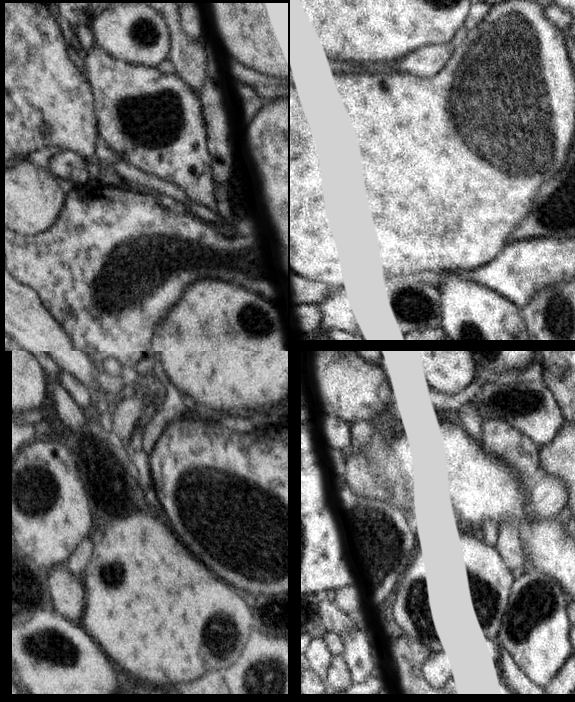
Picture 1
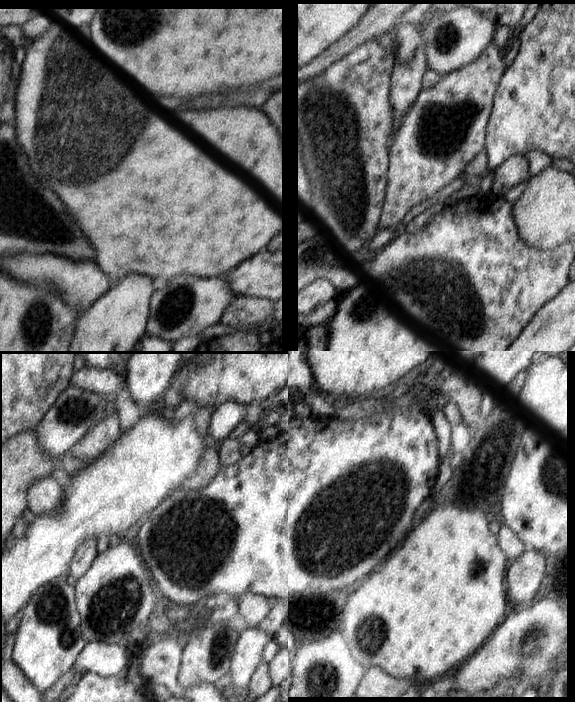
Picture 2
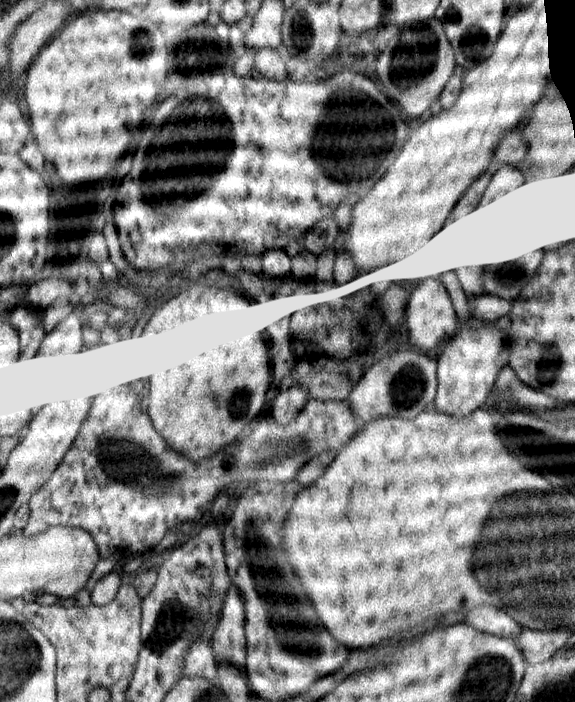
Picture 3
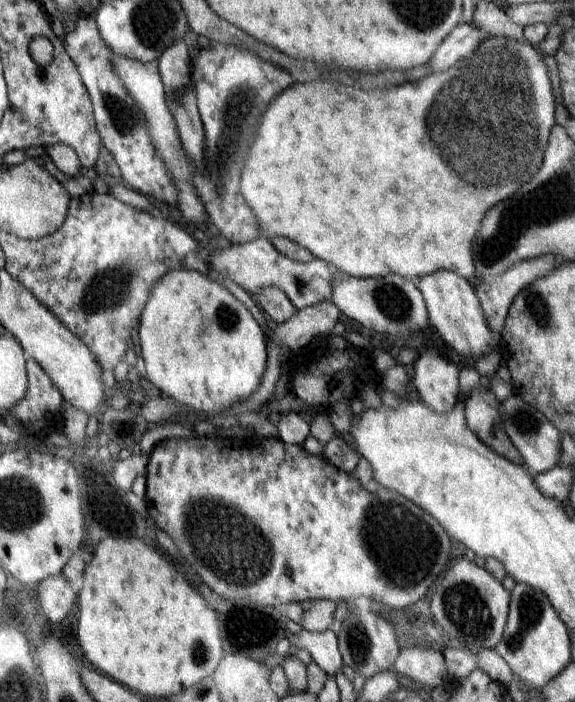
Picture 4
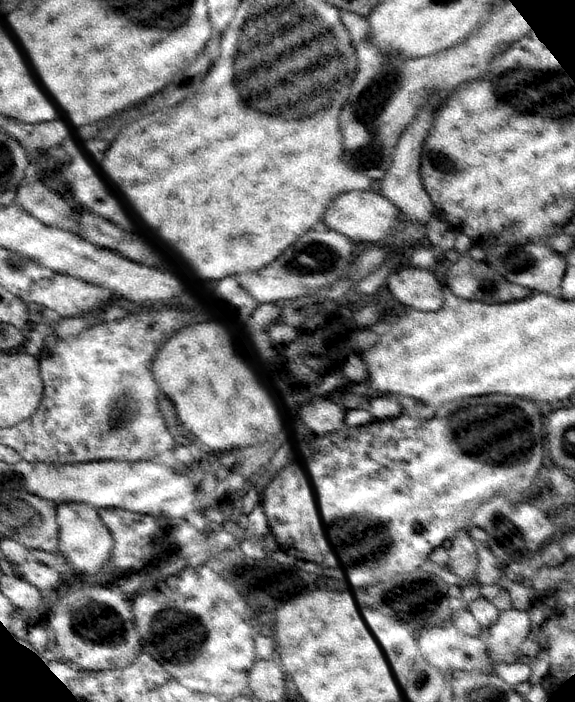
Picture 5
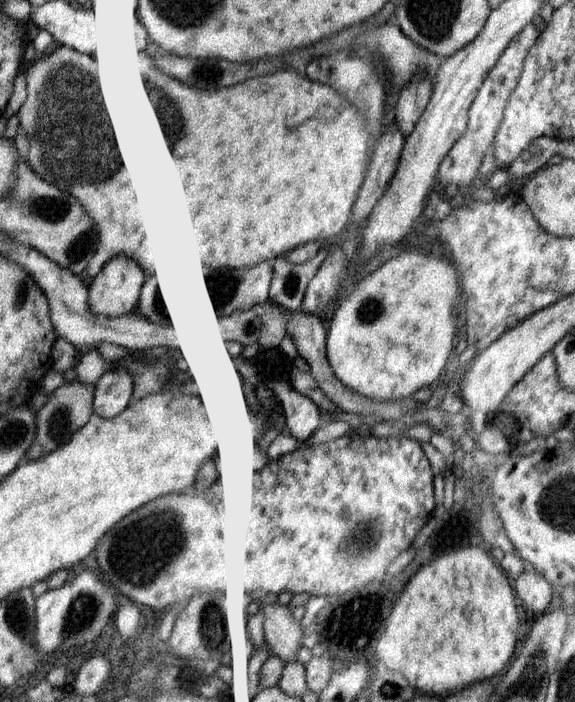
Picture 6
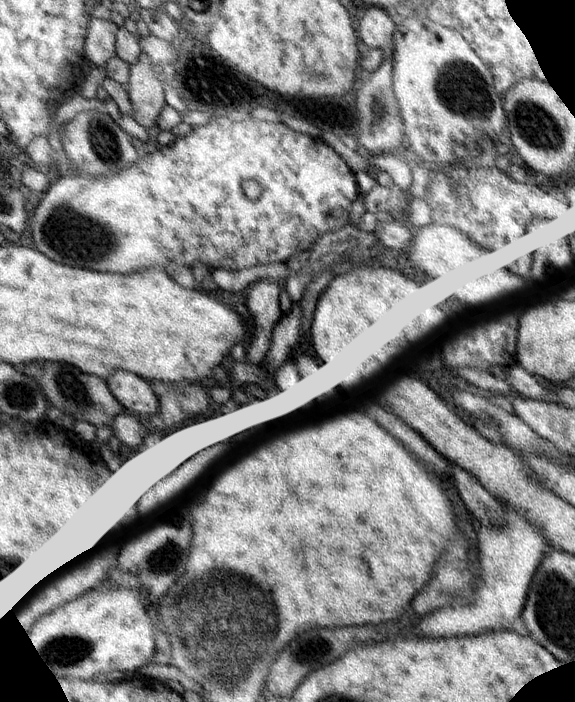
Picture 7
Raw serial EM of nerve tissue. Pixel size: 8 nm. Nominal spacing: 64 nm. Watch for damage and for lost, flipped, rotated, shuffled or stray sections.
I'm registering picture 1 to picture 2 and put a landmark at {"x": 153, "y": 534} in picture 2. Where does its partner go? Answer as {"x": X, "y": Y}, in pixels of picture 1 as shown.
{"x": 401, "y": 542}

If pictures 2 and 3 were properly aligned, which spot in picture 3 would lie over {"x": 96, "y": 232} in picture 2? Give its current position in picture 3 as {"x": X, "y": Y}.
{"x": 503, "y": 447}

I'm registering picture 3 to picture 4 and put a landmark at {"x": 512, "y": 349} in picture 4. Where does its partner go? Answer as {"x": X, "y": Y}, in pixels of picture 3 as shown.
{"x": 516, "y": 341}

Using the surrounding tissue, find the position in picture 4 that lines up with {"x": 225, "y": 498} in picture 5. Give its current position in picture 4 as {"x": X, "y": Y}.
{"x": 129, "y": 425}

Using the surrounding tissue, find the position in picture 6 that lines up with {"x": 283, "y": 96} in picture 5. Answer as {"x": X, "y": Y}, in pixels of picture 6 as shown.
{"x": 101, "y": 153}

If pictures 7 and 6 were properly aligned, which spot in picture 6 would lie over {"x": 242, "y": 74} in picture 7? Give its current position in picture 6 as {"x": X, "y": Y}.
{"x": 392, "y": 612}

